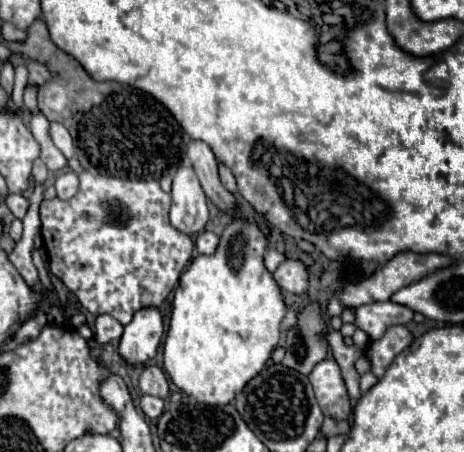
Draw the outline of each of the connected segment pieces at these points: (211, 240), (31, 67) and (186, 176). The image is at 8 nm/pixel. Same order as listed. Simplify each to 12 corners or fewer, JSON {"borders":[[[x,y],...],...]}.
{"borders":[[[200,232],[196,248],[214,254],[220,238],[214,232]],[[28,62],[30,84],[40,86],[50,72],[40,62]],[[192,168],[172,182],[170,224],[194,236],[208,222],[208,200]]]}

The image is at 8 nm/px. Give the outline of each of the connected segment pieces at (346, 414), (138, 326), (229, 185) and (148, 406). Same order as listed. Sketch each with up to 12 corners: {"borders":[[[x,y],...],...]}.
{"borders":[[[334,358],[308,374],[324,416],[348,420],[352,404]],[[156,308],[138,310],[118,352],[134,368],[152,360],[162,340]],[[220,166],[220,180],[226,190],[238,192],[236,178],[226,166]],[[148,396],[140,398],[140,408],[148,418],[162,414],[162,398]]]}

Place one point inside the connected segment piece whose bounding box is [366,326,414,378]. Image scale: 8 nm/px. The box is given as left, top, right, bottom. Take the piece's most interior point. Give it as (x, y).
(381, 352)

